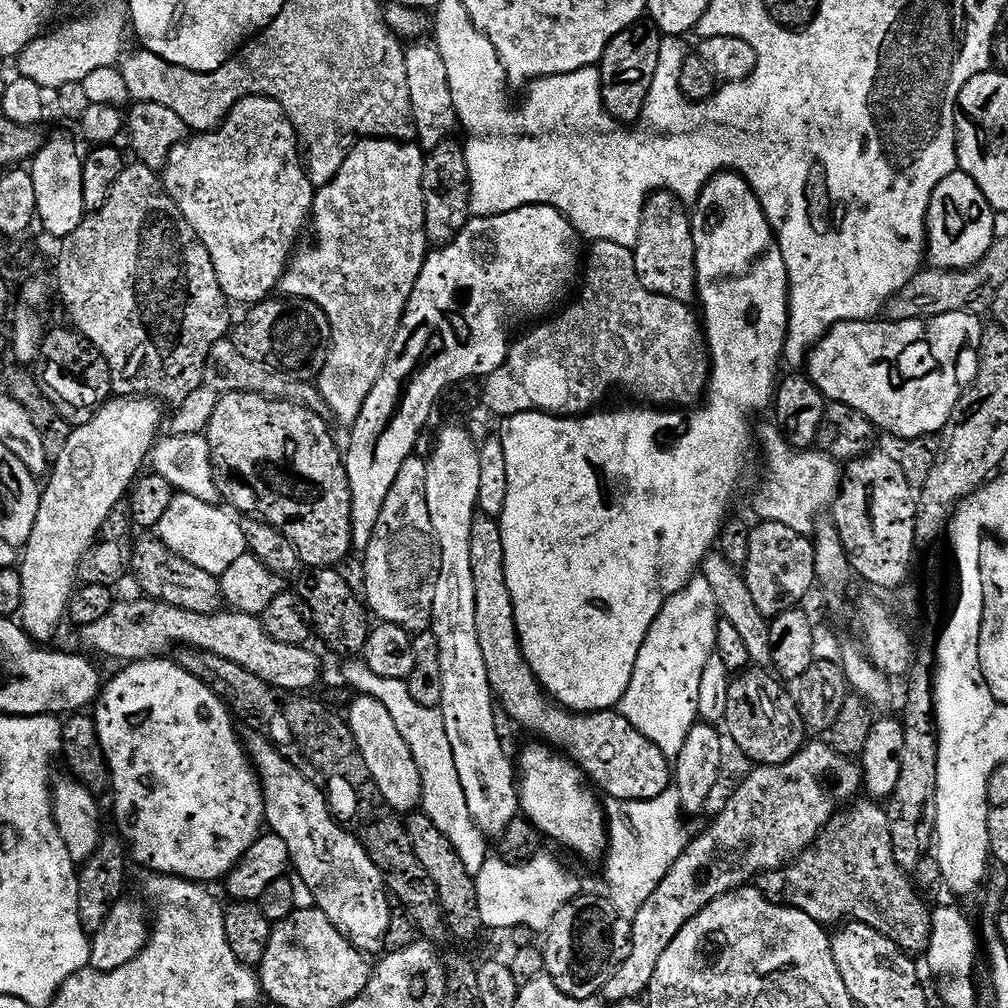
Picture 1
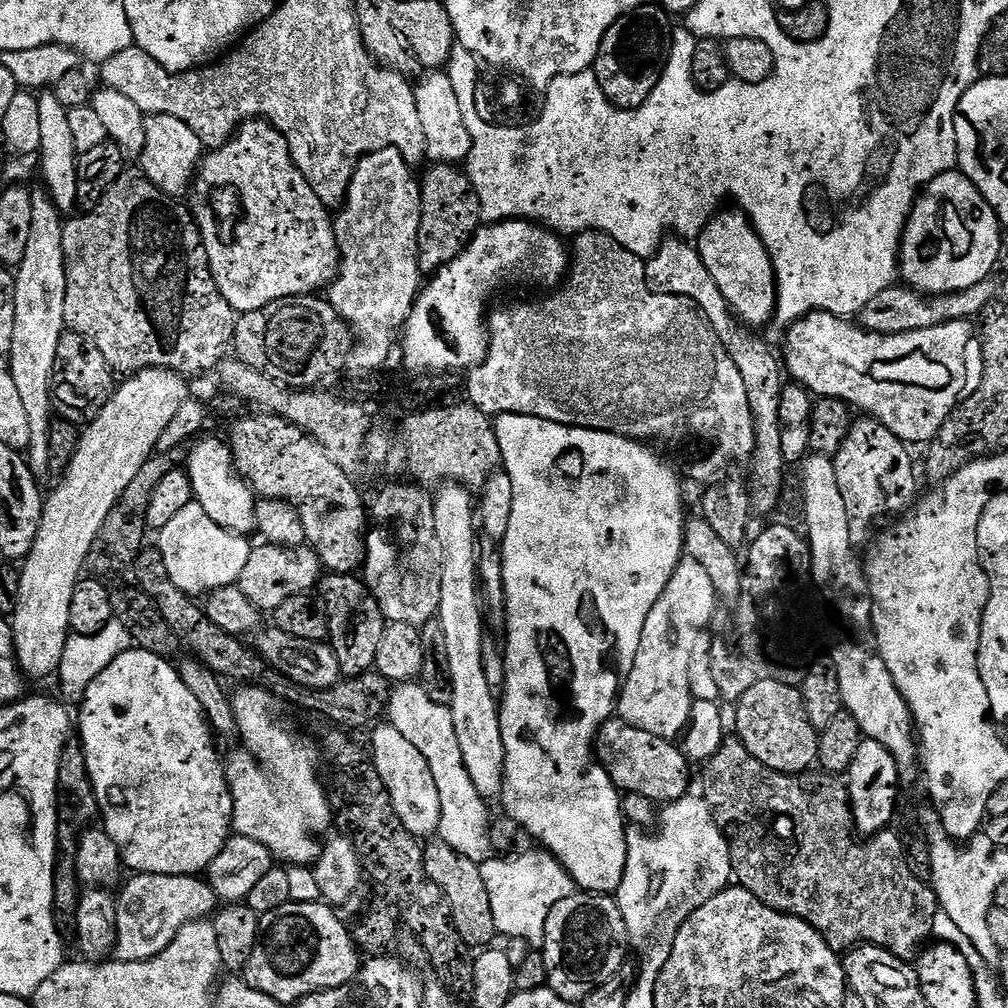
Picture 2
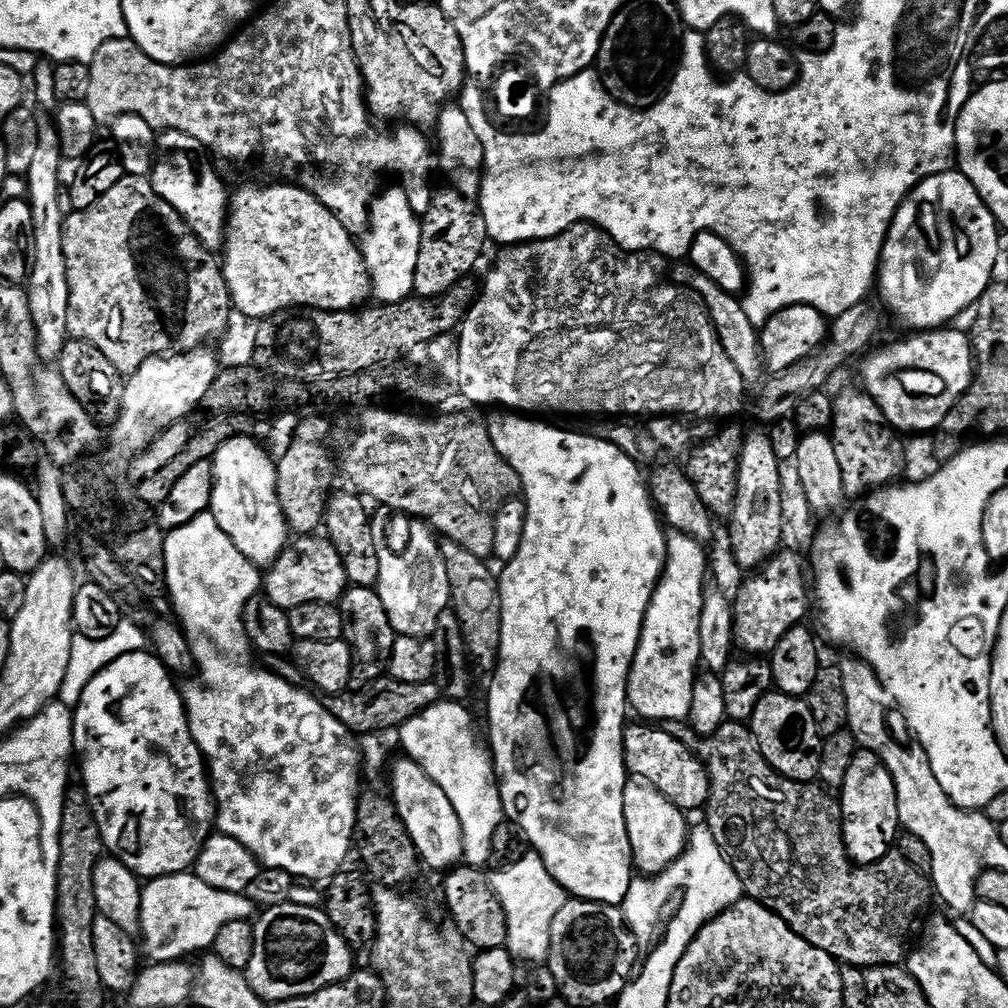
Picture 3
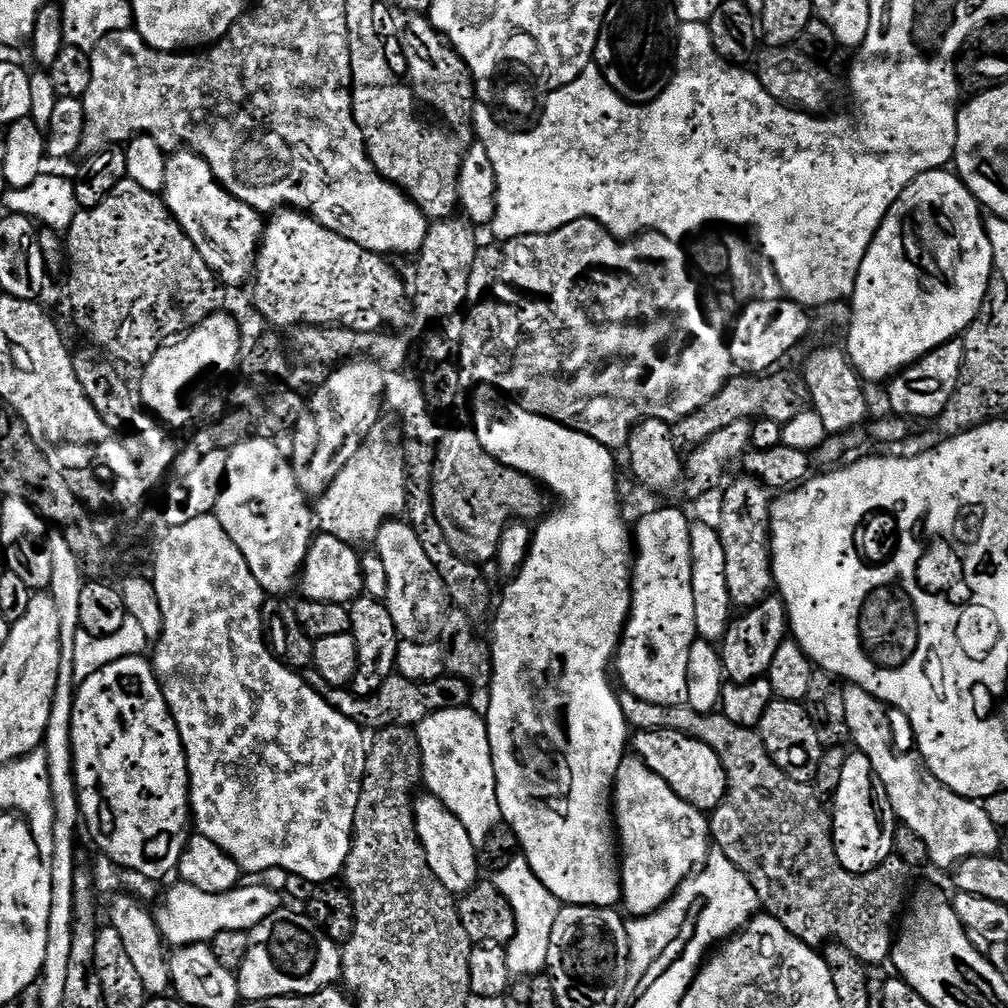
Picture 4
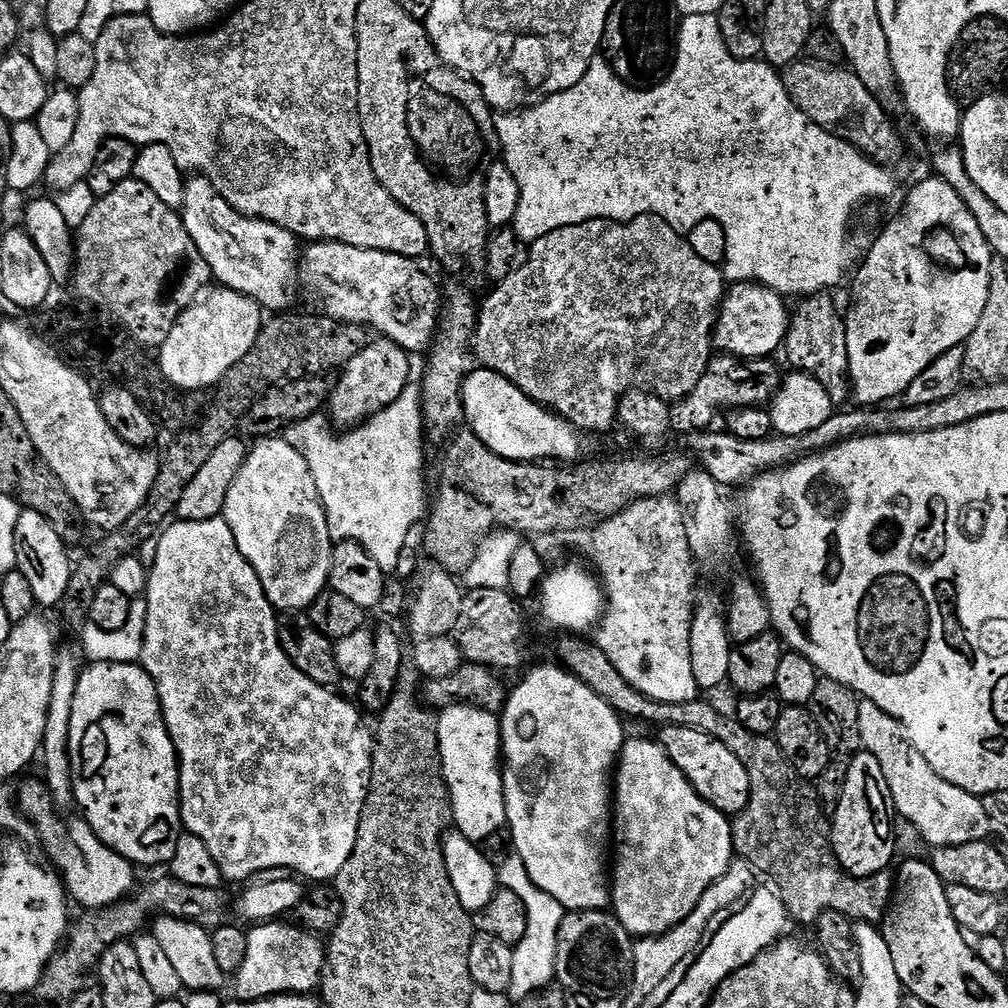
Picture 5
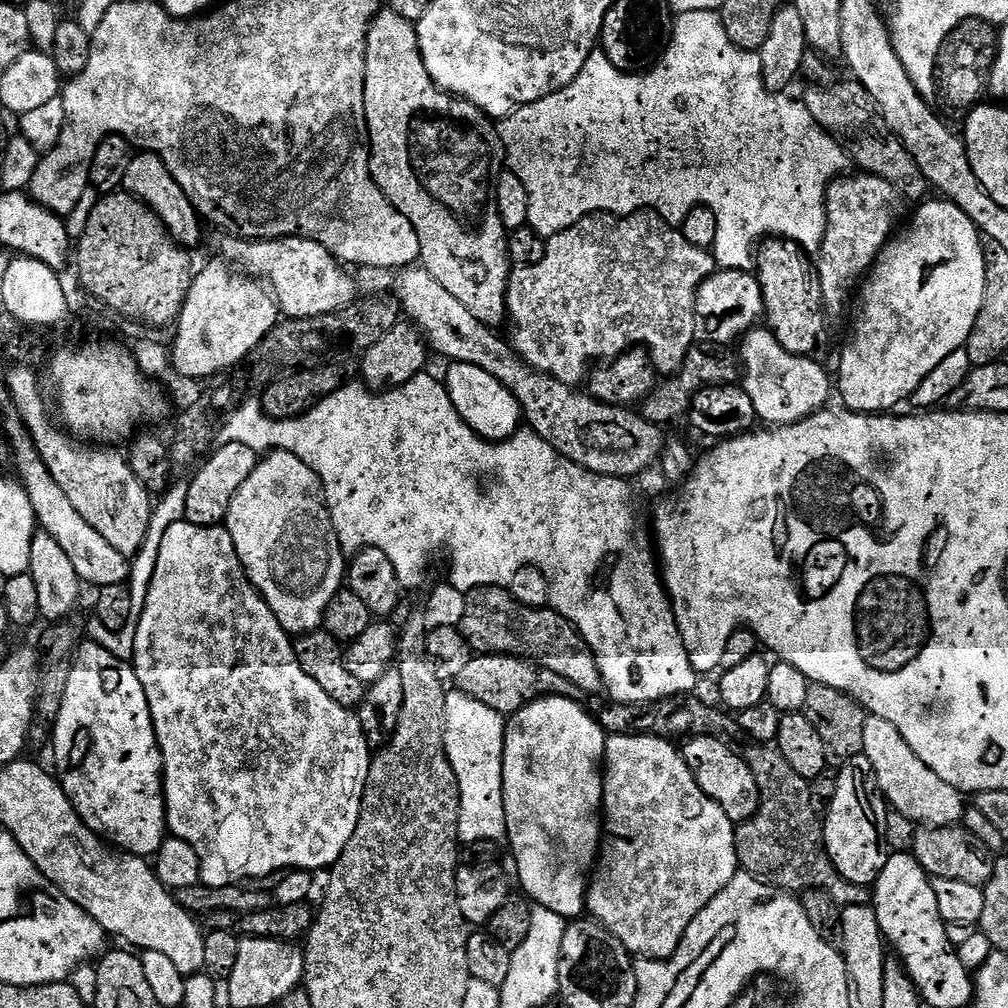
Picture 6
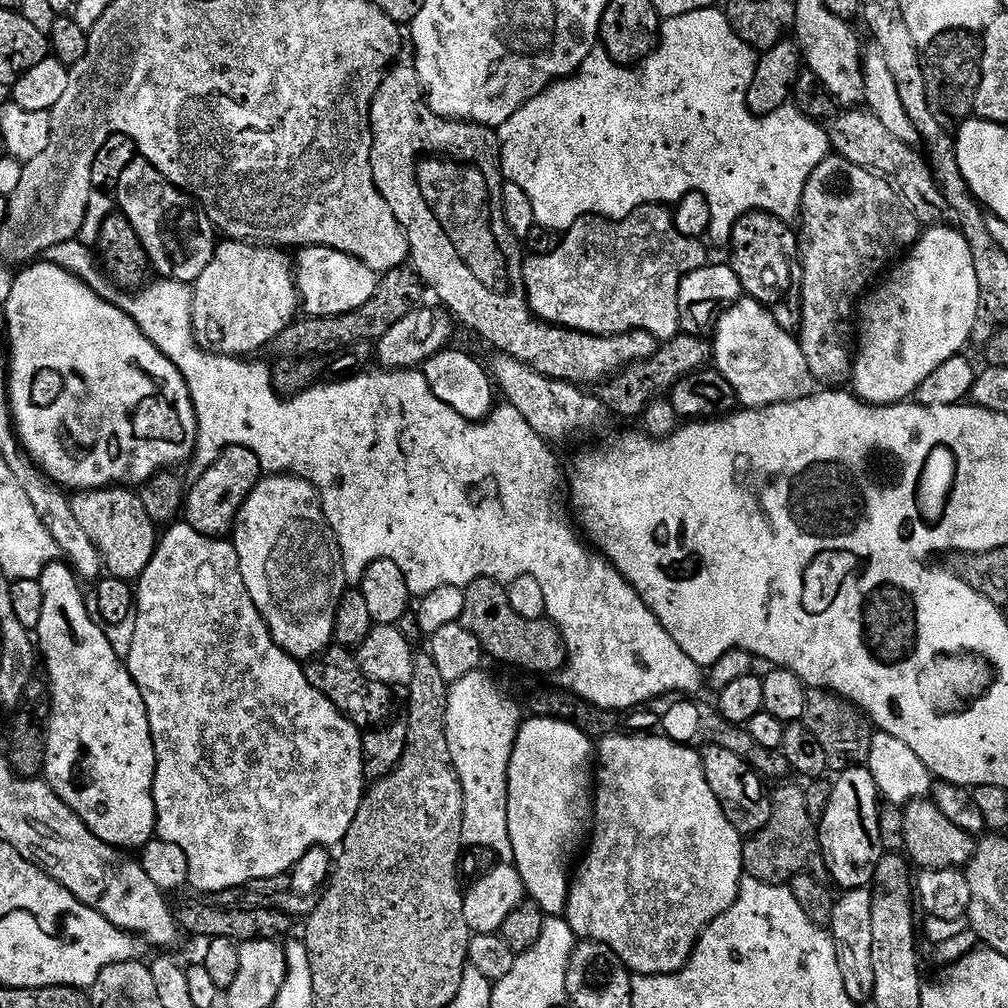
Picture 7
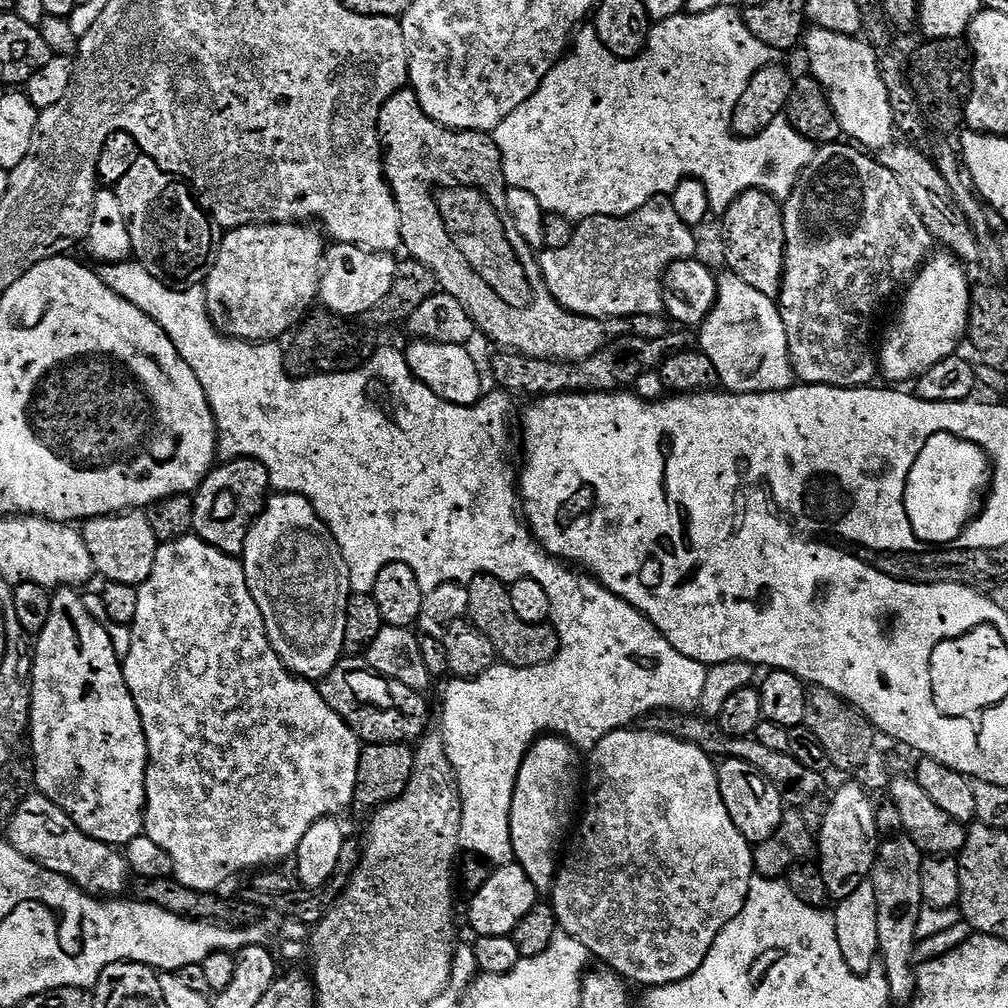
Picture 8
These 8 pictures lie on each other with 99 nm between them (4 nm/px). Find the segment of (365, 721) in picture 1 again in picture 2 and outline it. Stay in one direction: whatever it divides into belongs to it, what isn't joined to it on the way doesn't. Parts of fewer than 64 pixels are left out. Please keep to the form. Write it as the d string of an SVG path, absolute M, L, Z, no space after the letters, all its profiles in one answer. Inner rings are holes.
M390 722L377 723L371 732L370 759L376 765L382 782L386 782L390 802L394 802L398 818L402 818L402 826L406 826L414 837L435 837L440 831L442 798L438 794L438 786L434 786L434 774L430 774L426 758L422 758L422 753L407 738L402 738Z

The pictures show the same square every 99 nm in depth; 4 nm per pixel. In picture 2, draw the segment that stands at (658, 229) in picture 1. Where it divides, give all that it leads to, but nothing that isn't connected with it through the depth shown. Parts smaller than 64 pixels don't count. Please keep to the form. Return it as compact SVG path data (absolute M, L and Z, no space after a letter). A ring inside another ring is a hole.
M668 238L661 244L653 256L647 257L644 269L648 288L654 294L663 296L681 296L696 305L704 313L712 333L719 338L726 354L734 358L734 366L742 374L742 382L746 386L746 398L750 398L752 421L756 427L756 450L751 457L752 480L750 479L750 495L752 510L757 517L768 516L780 504L780 495L784 492L784 471L786 465L782 458L782 434L778 422L778 406L782 398L782 390L786 383L782 371L782 360L772 353L772 348L755 331L749 330L736 318L736 313L728 305L728 299L718 290L718 282L714 282L712 270L704 263L699 251L691 248L684 238Z

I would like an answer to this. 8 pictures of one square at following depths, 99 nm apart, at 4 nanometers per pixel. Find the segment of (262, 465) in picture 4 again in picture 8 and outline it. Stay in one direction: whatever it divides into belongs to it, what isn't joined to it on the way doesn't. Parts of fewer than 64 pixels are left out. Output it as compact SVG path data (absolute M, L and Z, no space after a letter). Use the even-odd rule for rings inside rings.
M276 492L269 495L267 504L257 516L256 521L252 524L252 529L246 534L246 546L244 547L244 555L242 557L244 573L246 574L246 582L250 586L250 594L254 594L254 602L258 602L258 610L264 619L266 626L266 634L270 646L274 646L274 650L278 654L278 658L293 676L299 676L301 680L310 680L319 682L323 680L326 674L330 674L330 670L334 670L334 666L344 656L344 639L346 638L346 606L348 605L348 597L353 595L350 586L350 578L348 577L348 567L342 558L342 550L338 546L338 542L334 538L334 534L321 521L320 516L314 510L314 506L304 496L298 494L290 494L289 492Z

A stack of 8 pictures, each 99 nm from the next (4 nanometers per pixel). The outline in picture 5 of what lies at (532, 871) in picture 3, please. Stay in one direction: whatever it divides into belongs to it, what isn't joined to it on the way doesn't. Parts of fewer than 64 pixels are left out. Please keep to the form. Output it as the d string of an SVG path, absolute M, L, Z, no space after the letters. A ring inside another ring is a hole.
M514 854L510 858L506 858L504 864L499 865L498 880L503 887L514 890L514 894L518 894L518 898L522 898L528 915L526 938L522 938L522 942L515 944L512 950L514 974L510 974L510 986L507 991L507 995L513 1001L524 1000L528 995L531 997L533 994L539 993L541 988L549 987L556 979L558 930L564 921L566 909L532 881L520 856Z

